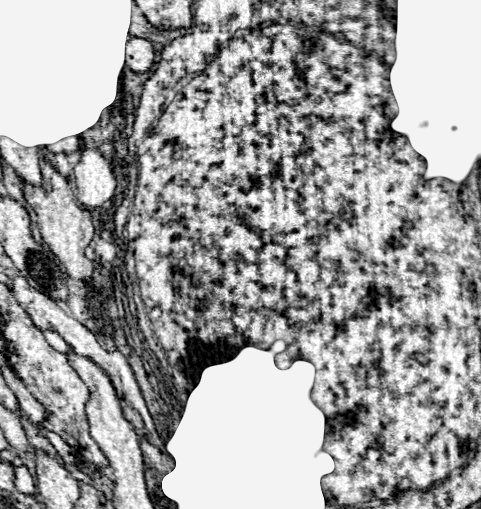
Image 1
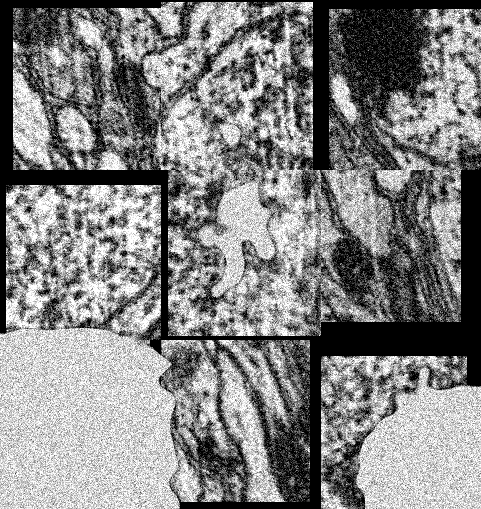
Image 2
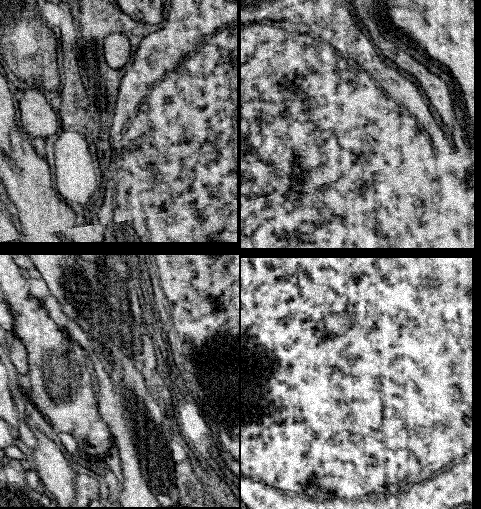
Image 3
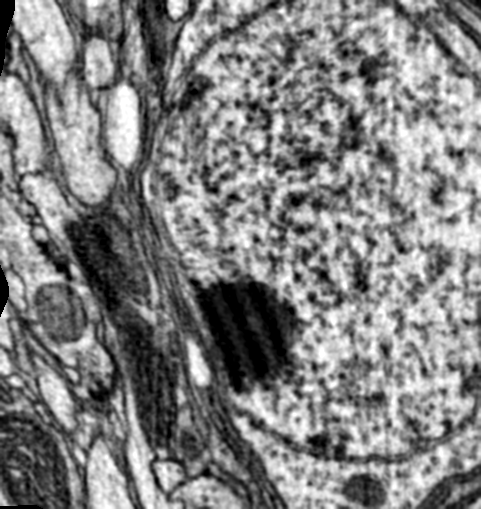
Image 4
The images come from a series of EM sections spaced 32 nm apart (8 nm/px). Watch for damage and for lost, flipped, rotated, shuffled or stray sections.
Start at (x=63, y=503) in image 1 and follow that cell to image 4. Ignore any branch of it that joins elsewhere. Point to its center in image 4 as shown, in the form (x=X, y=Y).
(x=56, y=394)

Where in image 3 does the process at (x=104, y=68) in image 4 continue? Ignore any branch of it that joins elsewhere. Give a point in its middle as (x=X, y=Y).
(x=36, y=116)

